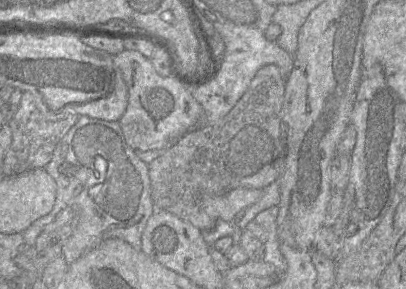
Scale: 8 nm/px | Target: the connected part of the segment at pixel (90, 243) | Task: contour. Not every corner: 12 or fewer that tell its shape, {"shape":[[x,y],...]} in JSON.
{"shape":[[79,116],[45,171],[66,207],[72,264],[118,238],[142,251],[156,207],[149,164],[118,121]]}

